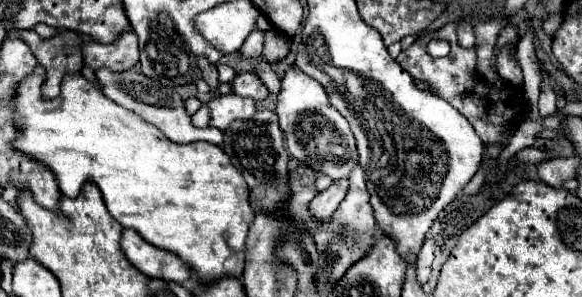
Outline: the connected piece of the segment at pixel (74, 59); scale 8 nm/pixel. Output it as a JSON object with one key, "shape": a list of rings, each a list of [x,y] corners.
{"shape":[[[69,29],[57,31],[53,37],[43,39],[34,30],[20,30],[21,39],[31,47],[37,63],[45,69],[47,81],[43,83],[43,99],[55,99],[61,93],[61,81],[67,73],[81,73],[83,39]]]}

